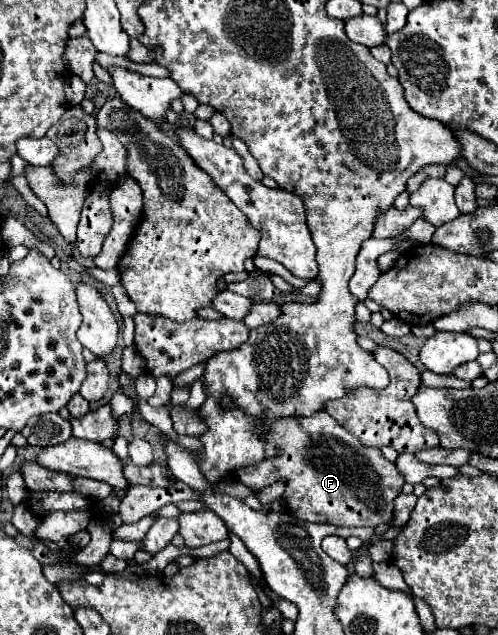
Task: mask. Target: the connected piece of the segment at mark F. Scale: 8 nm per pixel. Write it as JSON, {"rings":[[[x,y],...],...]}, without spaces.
{"rings":[[[318,411],[306,419],[276,419],[276,423],[264,423],[264,431],[268,431],[268,459],[236,471],[236,479],[242,485],[260,491],[282,479],[286,483],[282,497],[288,503],[288,511],[298,519],[312,523],[328,523],[336,527],[378,527],[392,519],[394,499],[404,485],[404,477],[394,463],[384,459],[380,449],[364,447],[326,411]]]}

